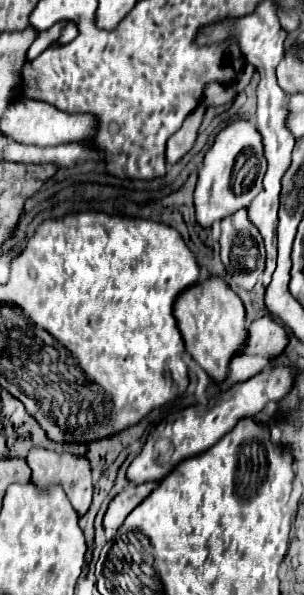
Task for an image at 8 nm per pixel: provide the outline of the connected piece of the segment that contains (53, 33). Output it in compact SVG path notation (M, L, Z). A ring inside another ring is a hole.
M61 21L55 24L54 27L50 27L50 29L42 31L42 33L36 37L36 41L30 45L30 49L28 49L28 59L36 59L36 57L46 49L46 47L55 43L60 37L62 29L68 23L68 21Z

